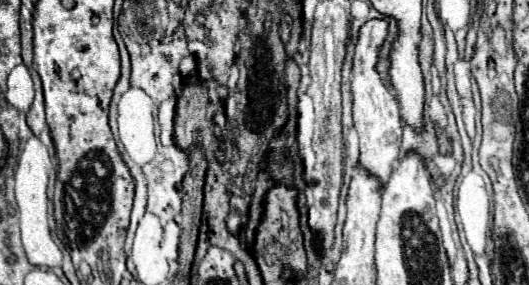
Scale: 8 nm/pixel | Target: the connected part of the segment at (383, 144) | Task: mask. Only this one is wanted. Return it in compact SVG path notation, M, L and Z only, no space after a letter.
M373 19L367 21L359 31L359 41L355 47L355 59L353 59L353 75L351 75L351 89L353 89L353 125L359 135L361 155L359 163L369 171L369 175L375 175L379 179L381 191L385 183L389 181L393 167L399 161L399 147L401 147L401 135L403 135L403 123L399 117L397 101L393 99L393 93L389 87L379 79L375 65L379 47L387 37L387 21L385 19Z

